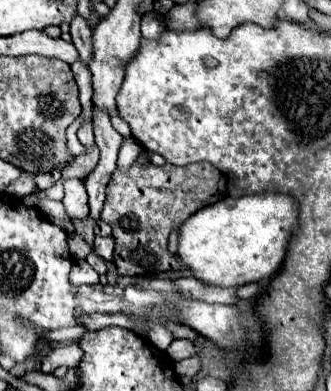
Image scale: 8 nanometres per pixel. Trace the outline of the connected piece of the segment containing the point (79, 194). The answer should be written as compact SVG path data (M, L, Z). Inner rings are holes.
M69 178L63 182L65 186L65 196L63 196L63 206L69 218L73 220L85 220L89 218L89 206L87 206L87 190L85 190L85 180L83 178Z

